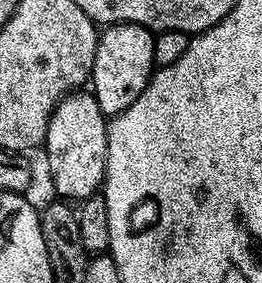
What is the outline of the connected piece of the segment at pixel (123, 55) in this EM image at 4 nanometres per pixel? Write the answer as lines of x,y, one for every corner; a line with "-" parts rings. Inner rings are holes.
110,24
97,35
90,91
105,117
111,118
125,112
130,102
146,90
153,71
154,35
141,24

